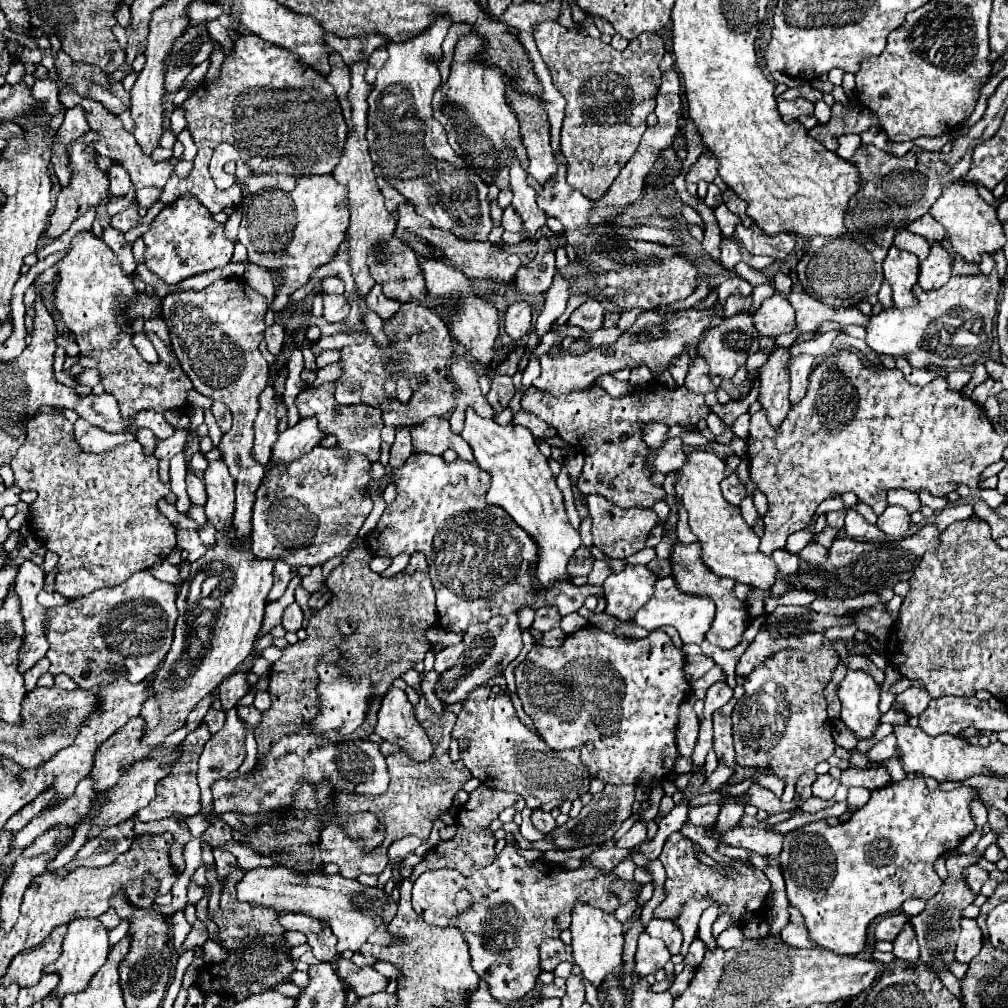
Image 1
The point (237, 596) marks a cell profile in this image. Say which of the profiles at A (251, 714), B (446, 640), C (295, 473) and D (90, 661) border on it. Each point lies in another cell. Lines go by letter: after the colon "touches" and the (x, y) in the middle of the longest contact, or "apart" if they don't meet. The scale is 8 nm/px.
A: apart
B: apart
C: touches (254, 554)
D: touches (173, 633)

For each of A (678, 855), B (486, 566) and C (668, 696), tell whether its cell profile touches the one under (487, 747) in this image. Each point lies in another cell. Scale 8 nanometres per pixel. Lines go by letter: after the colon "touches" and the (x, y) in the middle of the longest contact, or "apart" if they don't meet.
A: apart
B: apart
C: touches (558, 750)

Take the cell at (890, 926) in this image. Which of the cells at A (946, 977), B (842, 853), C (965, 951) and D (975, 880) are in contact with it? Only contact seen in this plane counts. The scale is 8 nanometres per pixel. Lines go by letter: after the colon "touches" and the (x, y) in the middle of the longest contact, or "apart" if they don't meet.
A: apart
B: touches (892, 912)
C: apart
D: apart

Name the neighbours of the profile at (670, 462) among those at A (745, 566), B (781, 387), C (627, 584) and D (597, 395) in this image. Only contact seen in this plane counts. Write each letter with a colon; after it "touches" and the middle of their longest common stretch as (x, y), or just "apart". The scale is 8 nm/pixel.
A: touches (684, 461)
B: apart
C: apart
D: touches (646, 461)

